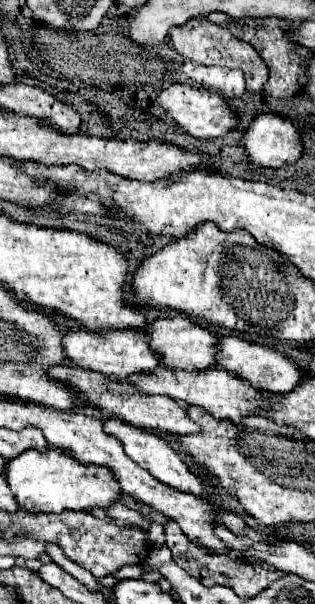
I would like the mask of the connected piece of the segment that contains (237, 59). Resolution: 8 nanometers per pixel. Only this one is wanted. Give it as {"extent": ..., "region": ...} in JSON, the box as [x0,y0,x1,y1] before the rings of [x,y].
{"extent":[170,18,268,92],"region":[[[190,18],[184,26],[174,28],[170,32],[170,38],[172,38],[176,52],[182,54],[184,58],[190,58],[190,60],[196,60],[202,64],[222,64],[228,68],[240,68],[244,72],[248,92],[262,90],[266,76],[268,76],[268,68],[266,68],[264,60],[258,56],[258,52],[250,44],[230,36],[230,32],[226,32],[226,28],[220,28],[218,24],[206,22],[206,18]]]}

